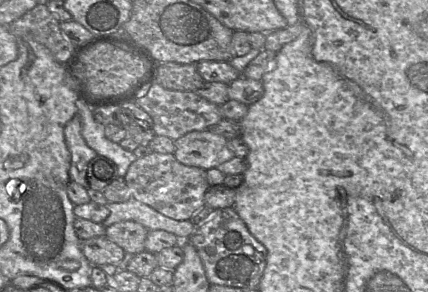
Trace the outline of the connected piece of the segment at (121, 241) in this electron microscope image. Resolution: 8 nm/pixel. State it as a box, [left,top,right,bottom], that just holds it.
[105,220,149,254]

